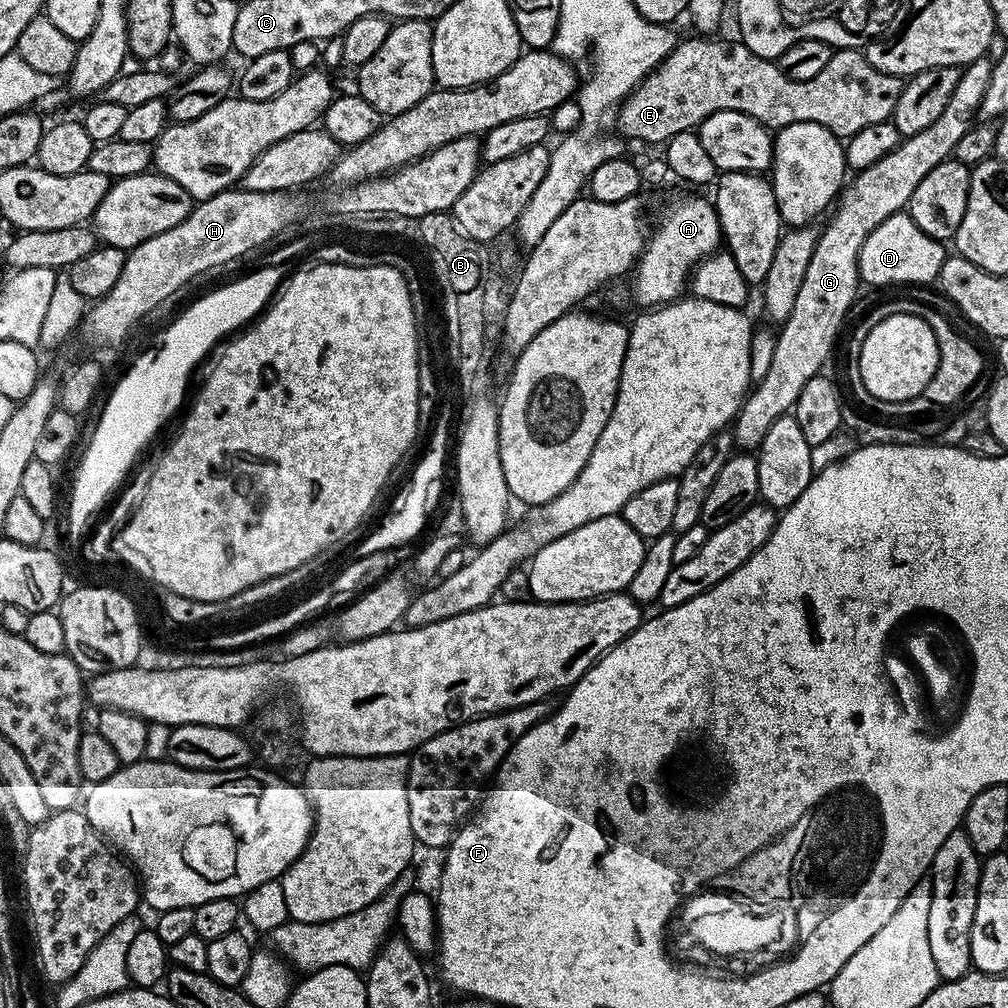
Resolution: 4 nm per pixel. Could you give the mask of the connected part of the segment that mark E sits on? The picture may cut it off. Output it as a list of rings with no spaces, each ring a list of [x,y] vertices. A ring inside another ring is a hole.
[[[700,34],[693,35],[693,37],[693,40],[681,39],[676,43],[672,53],[667,56],[665,60],[660,63],[660,65],[656,67],[630,95],[628,95],[623,104],[620,105],[614,116],[614,124],[616,120],[617,126],[620,127],[620,129],[618,129],[619,135],[623,137],[625,141],[641,140],[644,144],[657,144],[657,146],[663,146],[668,143],[670,138],[674,138],[674,134],[682,134],[683,132],[691,132],[699,129],[702,121],[706,118],[710,118],[710,114],[721,112],[722,110],[738,110],[742,114],[754,118],[759,124],[764,125],[764,127],[769,130],[779,130],[786,126],[790,126],[794,122],[814,122],[818,126],[826,126],[826,130],[830,130],[836,136],[847,138],[854,134],[858,134],[858,130],[866,130],[866,126],[874,126],[883,120],[891,121],[892,115],[894,114],[894,106],[898,106],[898,96],[902,94],[902,90],[904,89],[904,80],[901,79],[901,77],[891,76],[882,70],[878,70],[874,66],[870,66],[870,62],[864,56],[863,51],[855,48],[841,48],[833,51],[830,62],[826,62],[826,67],[814,78],[810,78],[809,80],[792,80],[780,69],[779,63],[771,60],[763,60],[758,54],[751,52],[751,50],[749,50],[749,48],[747,48],[747,46],[739,39],[712,40],[716,38],[705,38]]]

